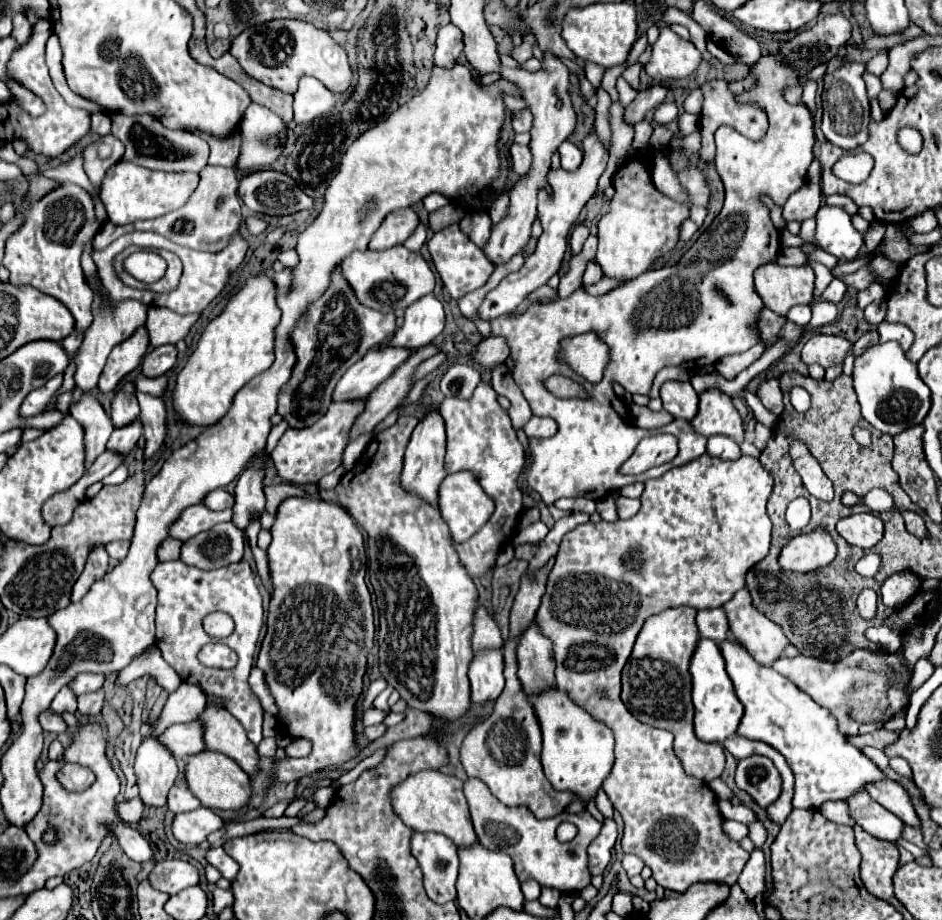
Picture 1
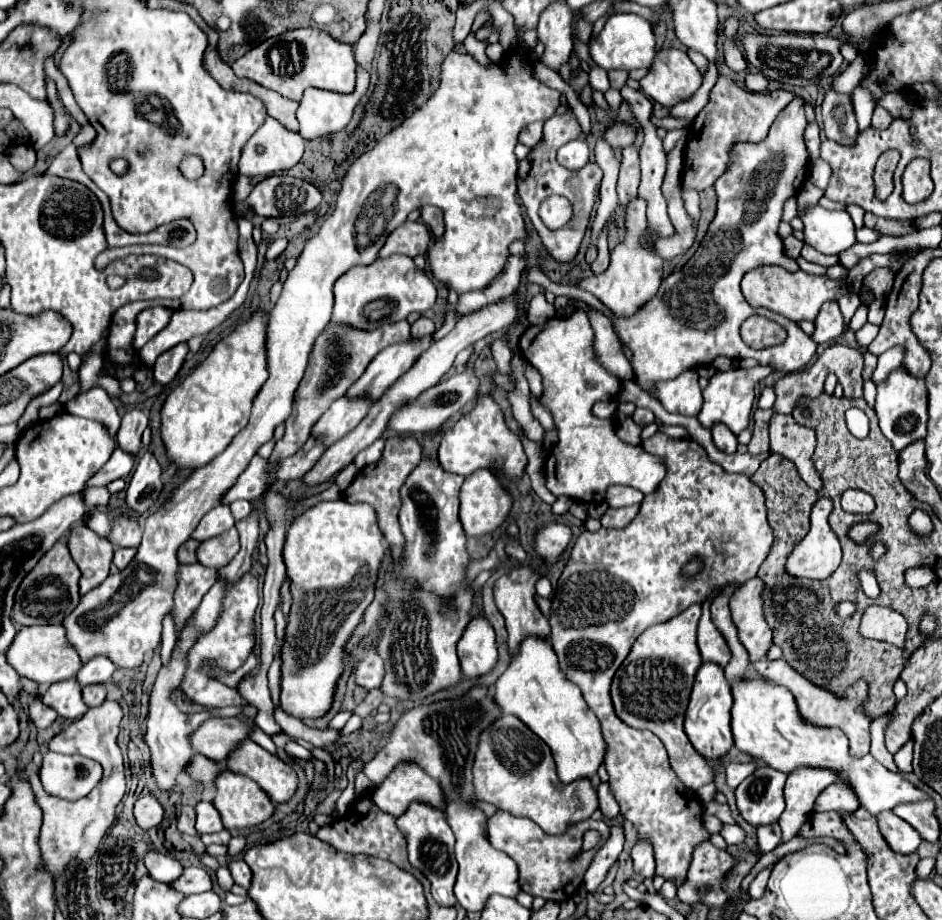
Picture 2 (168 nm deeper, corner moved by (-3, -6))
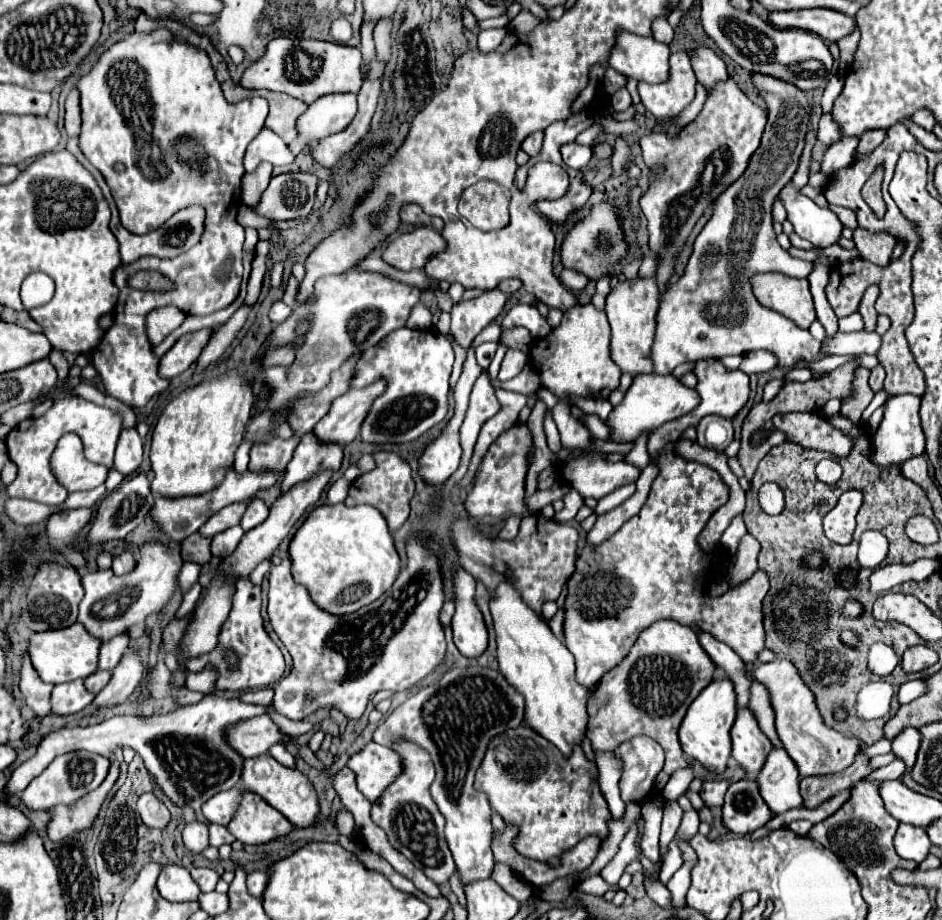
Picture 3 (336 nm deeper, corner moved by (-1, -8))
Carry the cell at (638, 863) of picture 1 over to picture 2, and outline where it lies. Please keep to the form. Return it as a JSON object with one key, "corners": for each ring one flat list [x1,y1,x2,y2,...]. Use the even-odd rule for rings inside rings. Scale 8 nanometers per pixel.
{"corners":[[636,843,632,849,632,861,634,861,634,871,642,877,652,877,654,875,654,855,650,843]]}

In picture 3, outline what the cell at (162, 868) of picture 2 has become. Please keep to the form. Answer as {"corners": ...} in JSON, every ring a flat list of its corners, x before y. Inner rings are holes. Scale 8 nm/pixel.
{"corners":[[164,865,158,877,158,891,164,899,184,903,184,901,198,901,200,887,192,881,190,873,178,865]]}

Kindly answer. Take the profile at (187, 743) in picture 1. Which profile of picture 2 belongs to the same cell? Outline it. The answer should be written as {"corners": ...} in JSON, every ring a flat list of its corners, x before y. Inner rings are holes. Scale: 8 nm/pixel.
{"corners":[[210,717,192,735,190,745,194,753,200,753,212,761,222,763,228,753,250,733,250,727,234,717]]}

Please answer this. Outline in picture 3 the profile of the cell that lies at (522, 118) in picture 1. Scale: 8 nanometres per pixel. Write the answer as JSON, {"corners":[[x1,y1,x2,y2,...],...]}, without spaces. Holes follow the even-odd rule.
{"corners":[[536,131,536,133,532,133,530,137,526,137,526,139,524,139,522,149,524,149,524,151,530,155,530,157,536,157,536,155,540,153,542,139,544,139,544,133,542,133,542,131]]}

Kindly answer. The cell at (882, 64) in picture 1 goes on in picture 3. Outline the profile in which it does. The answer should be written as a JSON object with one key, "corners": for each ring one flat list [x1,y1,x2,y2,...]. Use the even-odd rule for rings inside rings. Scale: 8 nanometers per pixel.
{"corners":[[846,137,842,139,842,143,834,143,826,149,824,161,822,161,822,171,830,173,834,169,842,169,848,167,854,159,854,151,856,151,858,139,856,137]]}

